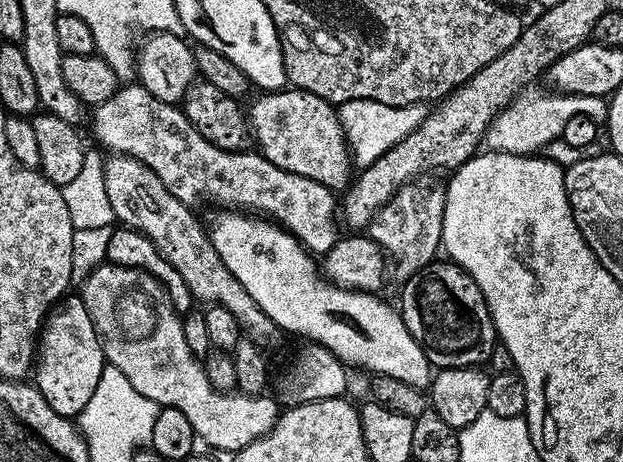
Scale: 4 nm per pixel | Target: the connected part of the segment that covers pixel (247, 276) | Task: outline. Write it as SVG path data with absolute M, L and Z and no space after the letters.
M237 209L220 213L213 227L208 228L215 253L223 257L223 265L231 269L235 281L251 293L255 305L259 305L282 332L294 331L302 335L302 340L331 349L331 353L350 368L366 367L373 375L396 377L412 387L428 388L431 382L429 358L415 337L411 337L396 306L388 307L380 294L355 291L329 282L319 274L318 260L304 244L268 218Z

